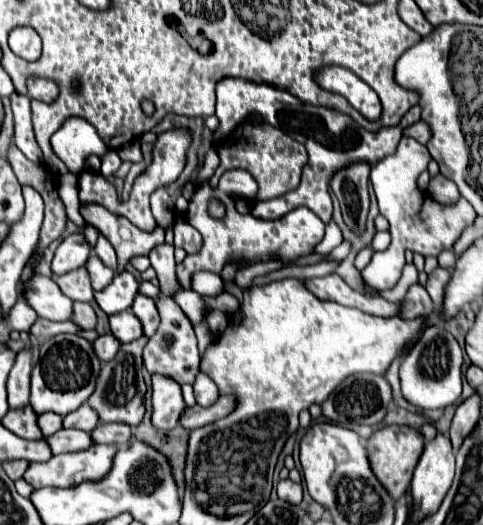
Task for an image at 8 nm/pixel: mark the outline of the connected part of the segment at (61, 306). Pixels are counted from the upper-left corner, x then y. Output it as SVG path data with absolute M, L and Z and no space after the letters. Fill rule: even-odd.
M33 274L23 290L25 302L37 312L37 316L47 320L69 320L73 302L69 298L63 298L59 286L41 274Z

